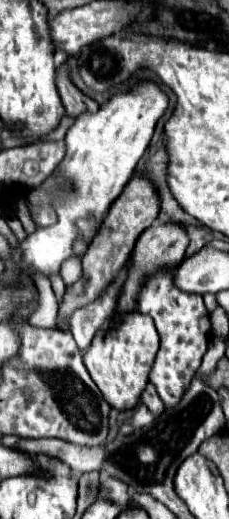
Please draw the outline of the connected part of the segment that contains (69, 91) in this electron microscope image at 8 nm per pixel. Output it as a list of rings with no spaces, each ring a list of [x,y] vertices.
[[[64,64],[58,66],[56,70],[56,86],[58,86],[58,92],[60,92],[60,98],[62,98],[62,104],[66,108],[66,114],[70,118],[78,118],[82,112],[88,110],[91,113],[95,113],[99,109],[99,104],[90,97],[82,94],[68,78],[68,70],[64,68]]]

